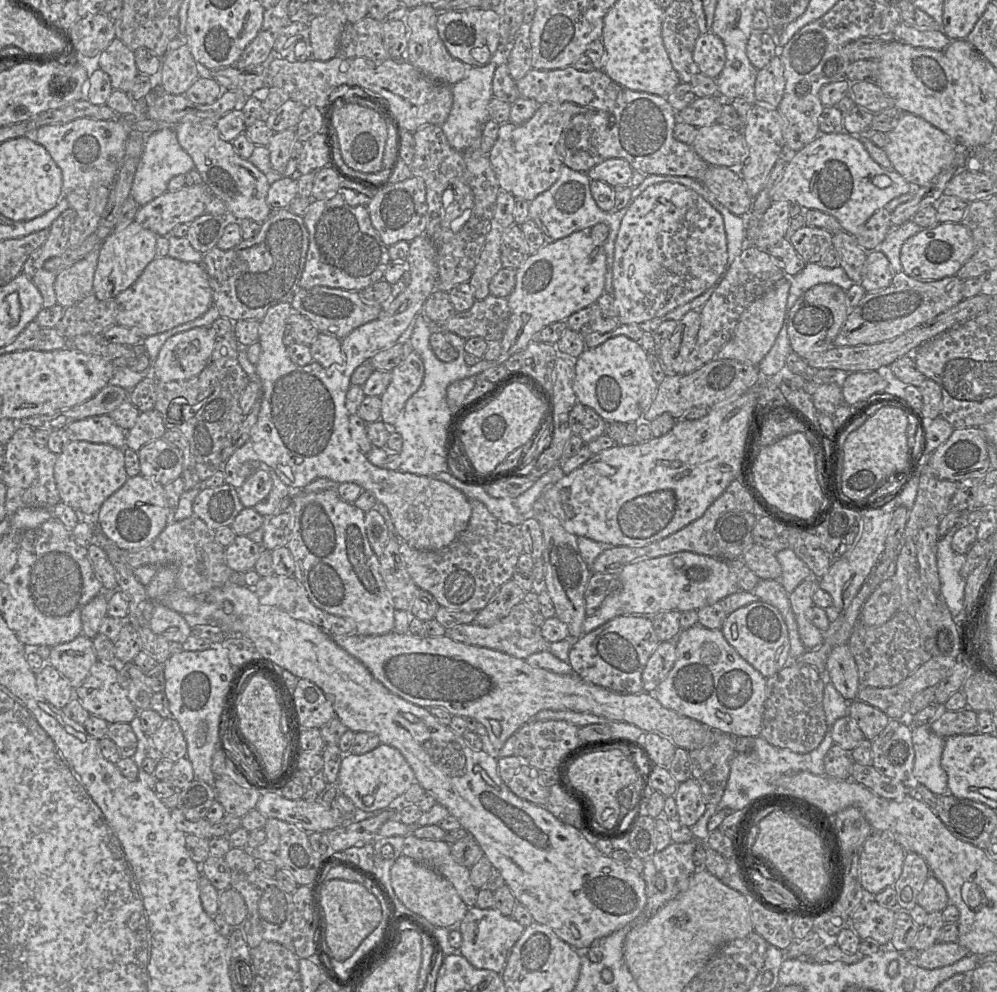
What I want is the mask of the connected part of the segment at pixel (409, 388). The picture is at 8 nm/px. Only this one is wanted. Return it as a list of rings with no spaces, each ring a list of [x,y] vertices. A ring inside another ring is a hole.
[[[411,349],[406,358],[391,371],[391,381],[380,396],[380,420],[385,425],[393,427],[406,401],[419,389],[423,377],[423,362]]]

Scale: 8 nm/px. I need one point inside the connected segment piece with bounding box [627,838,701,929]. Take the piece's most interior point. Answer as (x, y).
(667, 873)

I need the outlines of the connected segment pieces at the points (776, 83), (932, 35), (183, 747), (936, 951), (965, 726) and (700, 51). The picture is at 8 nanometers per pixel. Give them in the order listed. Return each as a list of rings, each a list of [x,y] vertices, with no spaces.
[[[776,55],[764,68],[758,70],[755,81],[756,102],[771,108],[778,108],[785,89],[784,67]]]
[[[900,22],[892,31],[891,36],[915,48],[926,48],[941,51],[946,48],[951,40],[942,30],[921,30]]]
[[[173,717],[163,718],[158,729],[150,736],[150,742],[172,762],[187,757],[187,742],[180,725]]]
[[[936,942],[931,947],[920,951],[916,965],[925,969],[937,969],[952,965],[969,954],[972,953],[958,942]]]
[[[943,706],[940,716],[929,727],[935,734],[943,738],[976,734],[977,712],[968,707],[962,710],[949,711]]]
[[[712,31],[700,34],[696,39],[692,56],[702,74],[716,79],[725,65],[725,45]]]

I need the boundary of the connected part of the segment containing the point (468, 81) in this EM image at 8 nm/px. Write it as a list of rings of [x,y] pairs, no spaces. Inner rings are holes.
[[[488,63],[481,67],[467,67],[466,76],[452,85],[453,103],[441,129],[450,146],[457,151],[464,151],[482,135],[482,129],[489,120],[487,107],[493,98],[492,80],[496,68],[495,63]]]

